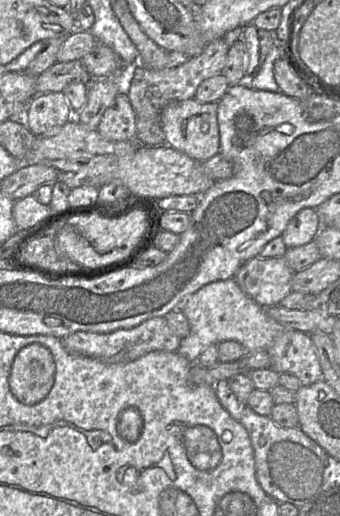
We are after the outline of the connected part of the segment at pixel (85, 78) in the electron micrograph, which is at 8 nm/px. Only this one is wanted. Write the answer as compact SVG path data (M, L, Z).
M81 60L57 62L37 76L35 95L60 92L72 81L80 80L84 83L90 83L92 78Z

